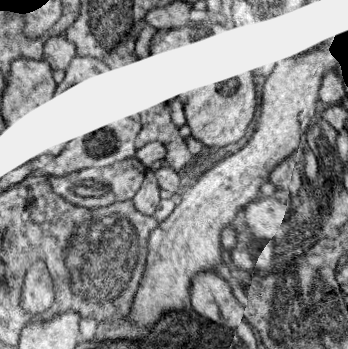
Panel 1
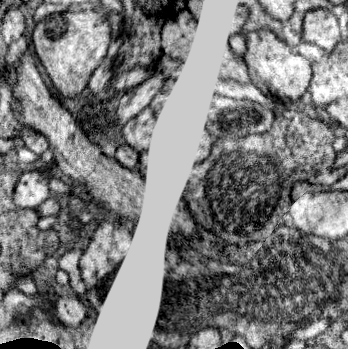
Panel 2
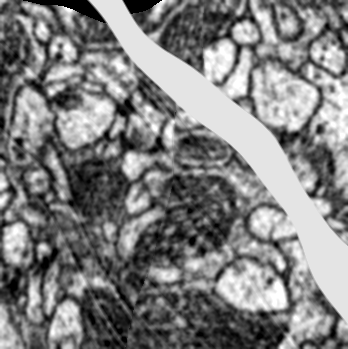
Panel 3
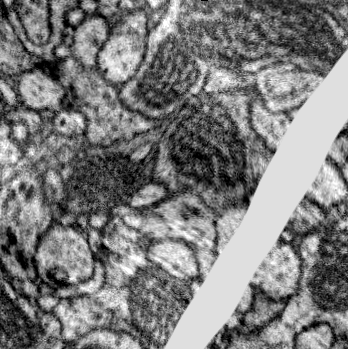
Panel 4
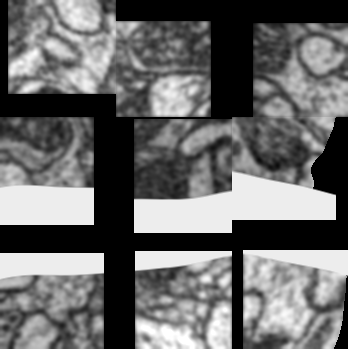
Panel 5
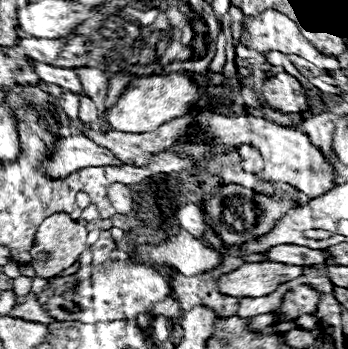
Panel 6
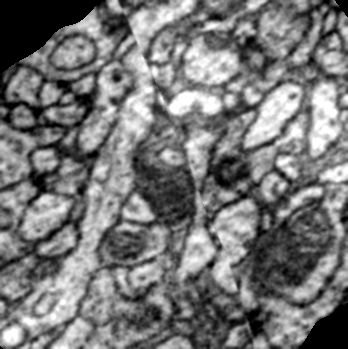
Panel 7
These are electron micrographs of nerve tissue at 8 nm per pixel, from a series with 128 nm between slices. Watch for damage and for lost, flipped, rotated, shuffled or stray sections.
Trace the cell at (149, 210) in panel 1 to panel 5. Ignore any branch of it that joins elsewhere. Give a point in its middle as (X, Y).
(207, 134)

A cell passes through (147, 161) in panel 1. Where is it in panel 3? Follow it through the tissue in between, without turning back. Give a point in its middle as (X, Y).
(115, 148)

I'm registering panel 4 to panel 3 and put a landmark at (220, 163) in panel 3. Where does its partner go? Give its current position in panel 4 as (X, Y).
(221, 198)

